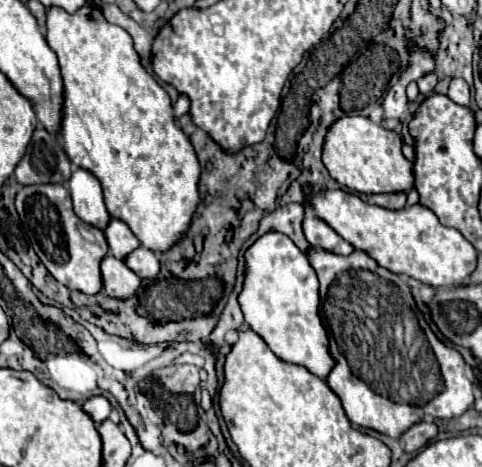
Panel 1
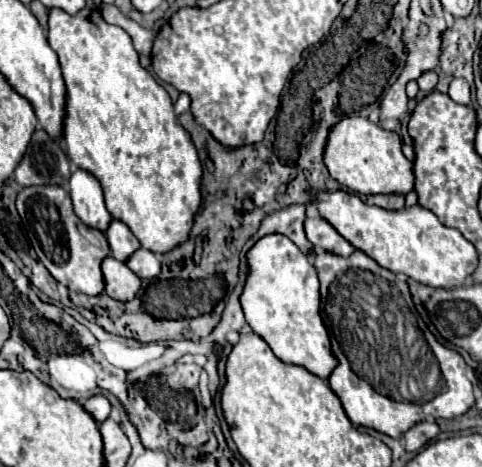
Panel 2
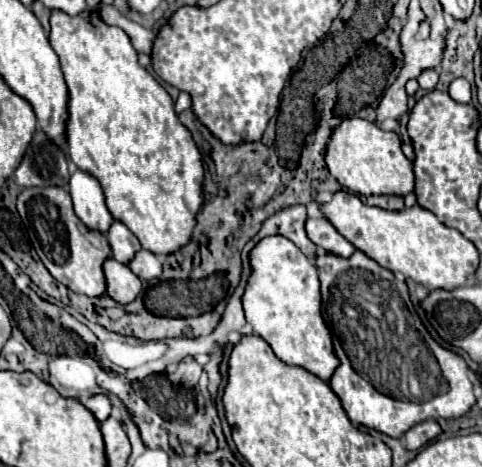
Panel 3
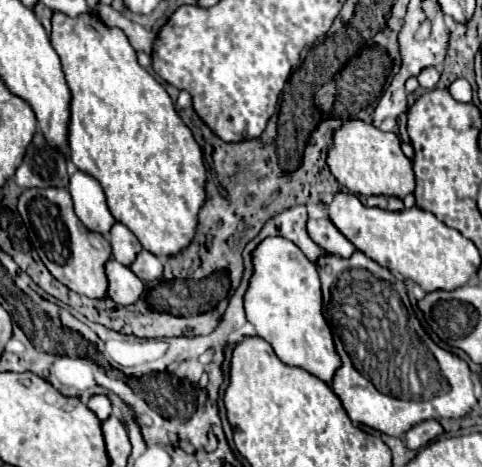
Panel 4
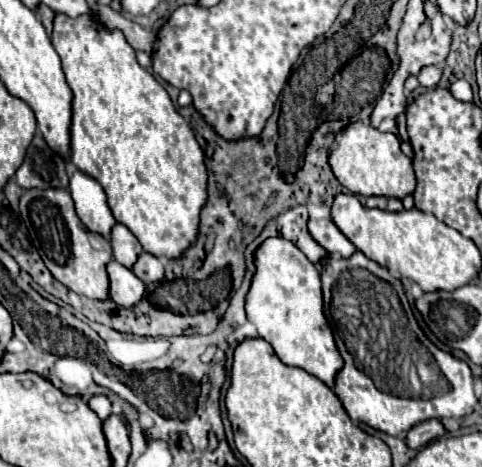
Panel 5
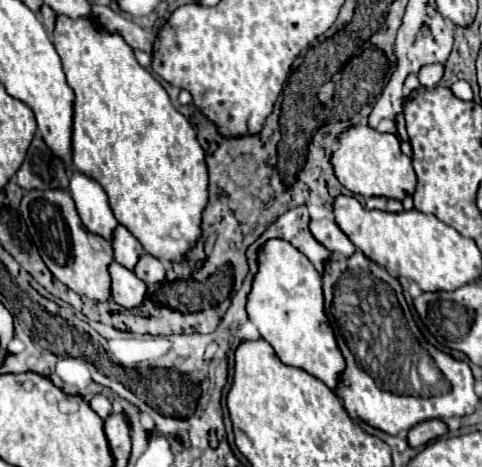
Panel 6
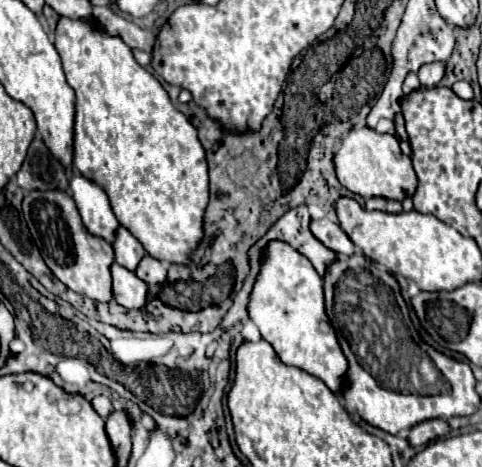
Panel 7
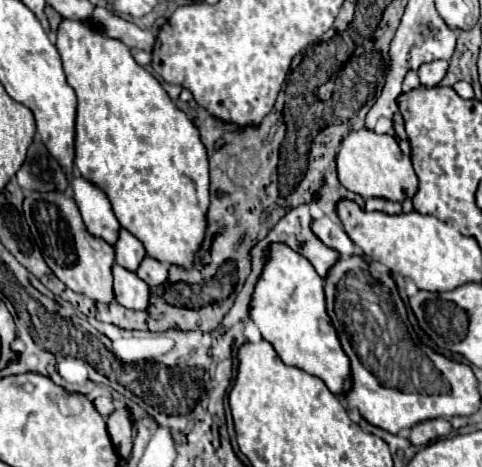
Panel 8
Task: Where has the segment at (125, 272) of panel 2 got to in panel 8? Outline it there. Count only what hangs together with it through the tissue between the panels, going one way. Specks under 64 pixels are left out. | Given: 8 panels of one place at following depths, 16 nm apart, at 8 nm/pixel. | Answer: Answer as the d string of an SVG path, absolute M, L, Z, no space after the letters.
M118 264L112 268L114 274L114 296L116 302L130 310L146 310L150 306L150 286L140 280L134 272L120 268Z

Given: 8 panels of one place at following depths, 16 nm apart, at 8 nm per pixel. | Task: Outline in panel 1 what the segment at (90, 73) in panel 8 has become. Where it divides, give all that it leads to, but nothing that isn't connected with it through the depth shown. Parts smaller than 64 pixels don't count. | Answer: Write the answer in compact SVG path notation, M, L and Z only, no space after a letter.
M84 6L76 14L50 8L46 40L58 54L64 80L64 108L60 138L68 158L92 172L104 190L108 212L126 222L140 244L152 252L166 252L186 238L196 206L200 204L200 162L190 138L178 126L168 92L142 68L130 34L104 20L100 8Z

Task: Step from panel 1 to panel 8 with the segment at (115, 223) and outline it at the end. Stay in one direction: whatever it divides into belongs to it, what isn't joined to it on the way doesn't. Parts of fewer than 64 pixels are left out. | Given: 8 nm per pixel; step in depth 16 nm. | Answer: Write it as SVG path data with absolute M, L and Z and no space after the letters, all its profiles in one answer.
M120 230L120 238L116 242L116 264L120 264L130 272L136 272L140 260L144 258L146 258L146 250L142 242L136 236L132 236L128 230Z

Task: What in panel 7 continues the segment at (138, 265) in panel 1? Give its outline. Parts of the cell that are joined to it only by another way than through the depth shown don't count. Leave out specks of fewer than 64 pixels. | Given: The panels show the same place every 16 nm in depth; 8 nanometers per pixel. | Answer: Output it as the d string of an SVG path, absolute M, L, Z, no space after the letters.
M144 256L144 260L140 262L140 268L136 268L136 274L138 278L142 278L148 286L162 286L166 282L166 276L168 276L168 270L166 270L166 264L152 258L152 256Z

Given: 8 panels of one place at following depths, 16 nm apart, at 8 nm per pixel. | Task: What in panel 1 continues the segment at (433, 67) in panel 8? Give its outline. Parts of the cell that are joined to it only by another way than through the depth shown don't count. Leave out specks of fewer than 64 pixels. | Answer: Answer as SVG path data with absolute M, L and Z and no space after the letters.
M428 72L428 74L424 74L424 76L418 80L418 88L420 88L422 94L430 94L430 92L434 90L436 82L438 82L436 72Z

